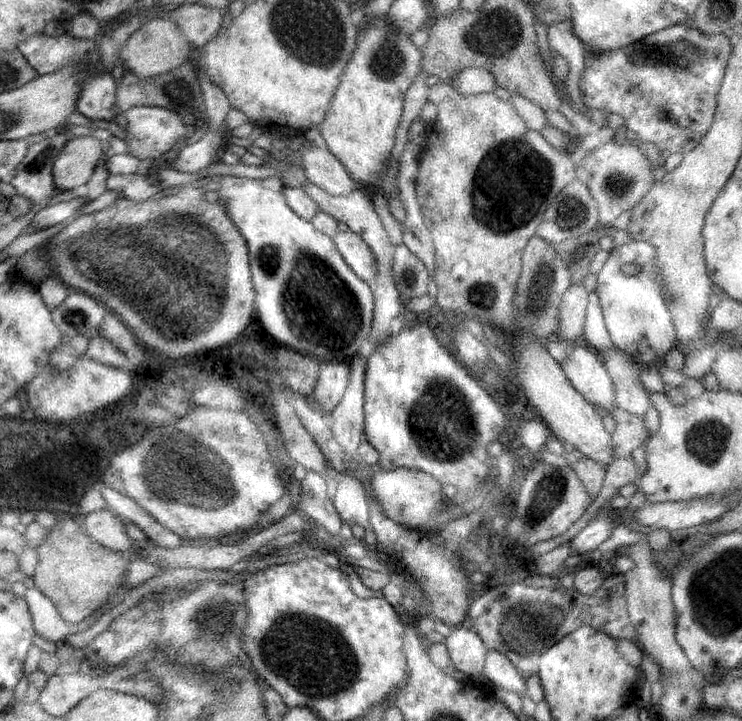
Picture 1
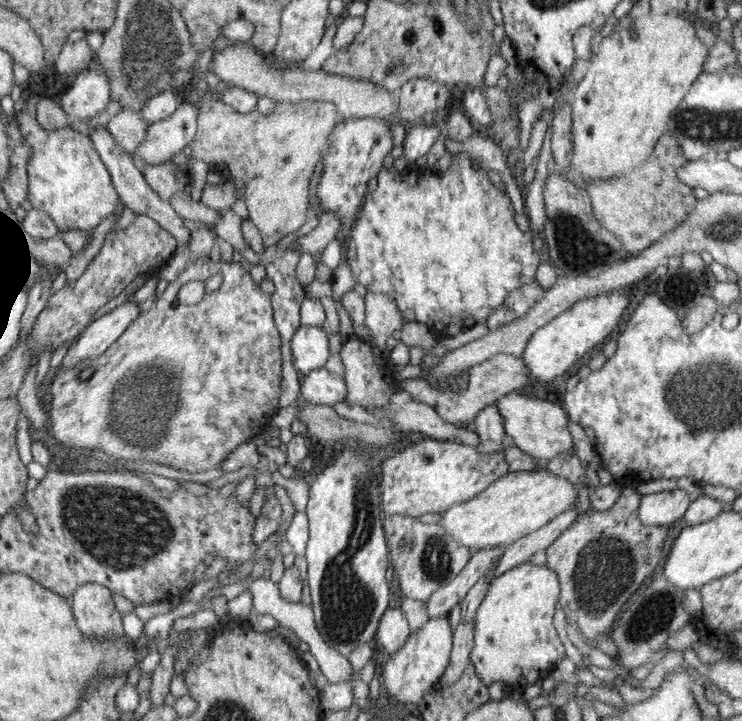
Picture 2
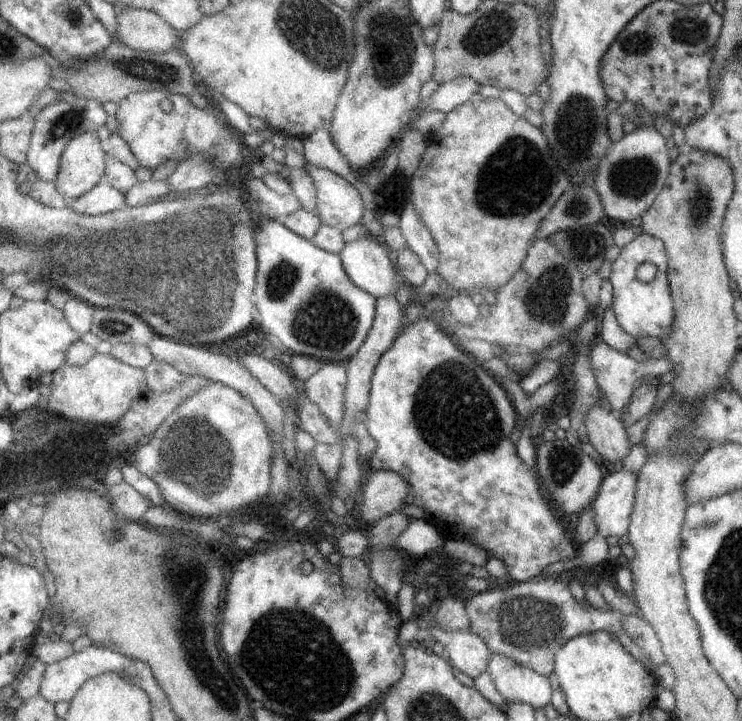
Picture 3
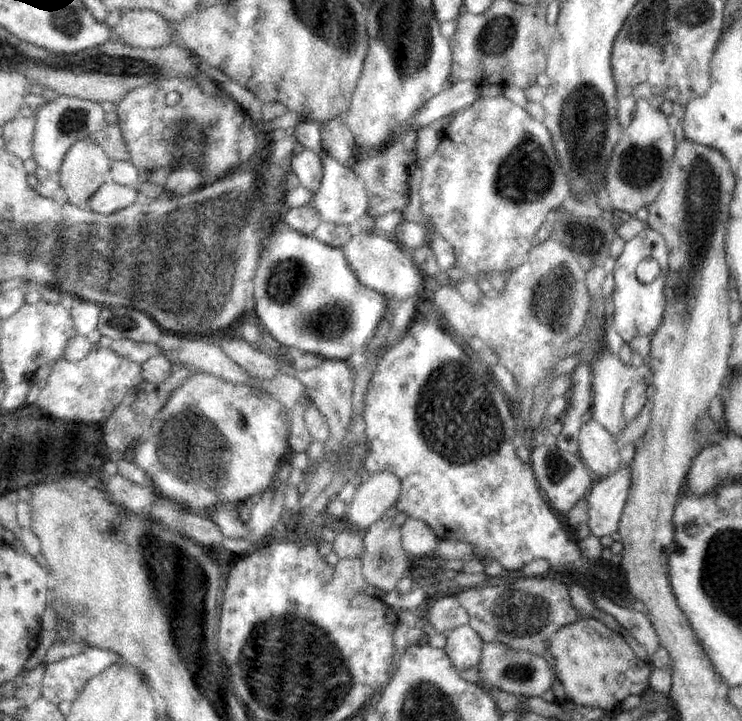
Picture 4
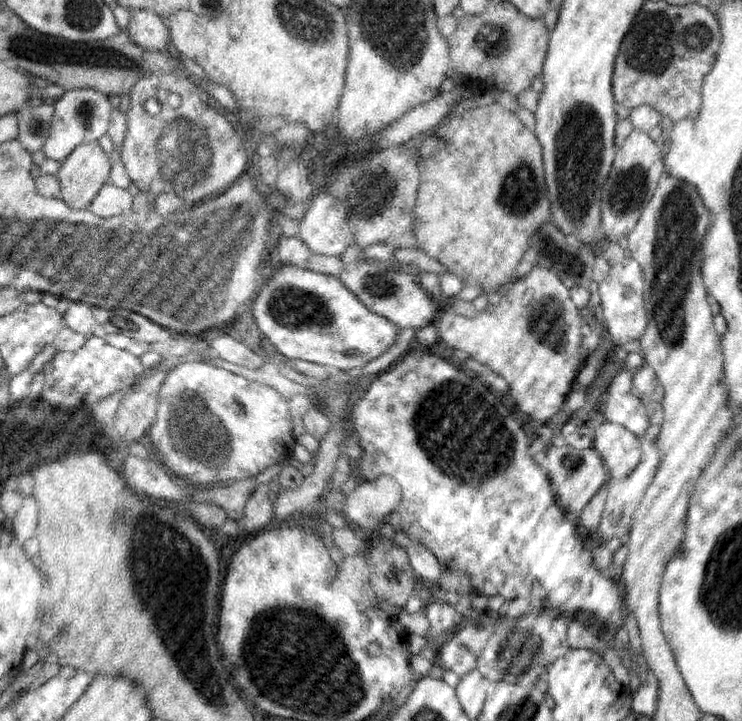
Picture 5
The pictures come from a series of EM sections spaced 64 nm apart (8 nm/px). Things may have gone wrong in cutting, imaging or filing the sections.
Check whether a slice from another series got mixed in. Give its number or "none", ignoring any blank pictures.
2

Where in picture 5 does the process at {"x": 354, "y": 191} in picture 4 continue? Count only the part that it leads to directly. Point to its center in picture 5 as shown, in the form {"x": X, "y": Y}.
{"x": 326, "y": 228}

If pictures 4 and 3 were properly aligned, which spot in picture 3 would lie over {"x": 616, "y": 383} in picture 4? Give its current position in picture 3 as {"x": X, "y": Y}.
{"x": 626, "y": 375}

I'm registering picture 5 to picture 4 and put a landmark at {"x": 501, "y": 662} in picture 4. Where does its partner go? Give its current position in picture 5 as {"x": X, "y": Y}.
{"x": 505, "y": 704}

